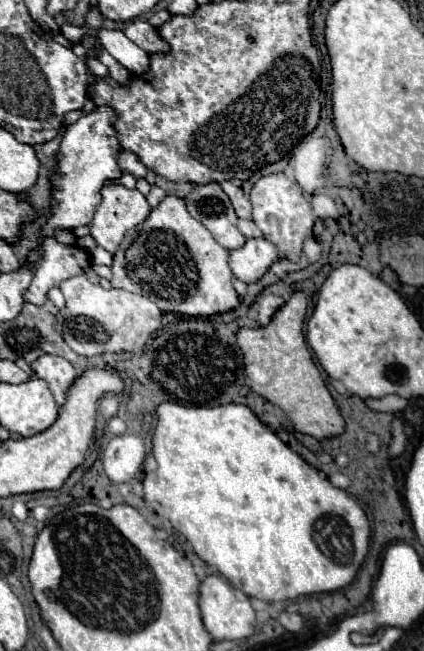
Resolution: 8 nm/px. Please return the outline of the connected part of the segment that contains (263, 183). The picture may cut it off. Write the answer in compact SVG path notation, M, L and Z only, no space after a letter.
M283 172L263 176L263 178L259 178L253 184L251 204L253 204L253 220L261 228L263 236L267 240L271 240L279 248L279 252L281 252L283 258L287 258L291 262L299 262L303 240L311 232L311 228L315 224L313 208L305 200L299 184L293 182L293 180L289 180Z

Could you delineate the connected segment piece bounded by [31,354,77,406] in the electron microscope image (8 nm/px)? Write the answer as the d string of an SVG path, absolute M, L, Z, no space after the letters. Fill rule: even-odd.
M45 354L45 356L37 358L31 364L31 368L33 368L33 372L35 372L37 378L43 378L49 384L49 388L51 388L57 404L61 406L65 402L67 388L77 378L75 368L65 358L51 356L51 354Z

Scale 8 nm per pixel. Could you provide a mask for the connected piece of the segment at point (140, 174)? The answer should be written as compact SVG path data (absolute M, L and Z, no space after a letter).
M123 152L121 158L117 158L117 162L121 162L121 170L125 170L125 174L135 176L137 180L145 178L145 174L147 174L147 168L145 168L145 166L137 160L137 156L131 154L131 152Z

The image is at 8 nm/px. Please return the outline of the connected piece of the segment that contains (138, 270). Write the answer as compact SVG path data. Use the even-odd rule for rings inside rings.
M165 196L159 206L151 208L145 222L125 234L111 272L113 288L141 294L163 312L209 318L239 306L239 296L231 286L229 252L185 210L185 200L179 196Z

